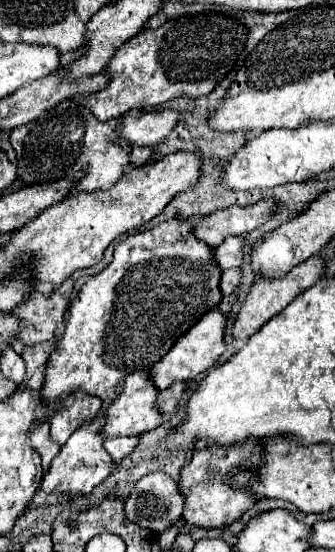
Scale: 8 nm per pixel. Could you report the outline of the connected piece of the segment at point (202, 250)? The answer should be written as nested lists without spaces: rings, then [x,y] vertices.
[[[185,218],[185,222],[163,222],[159,224],[157,228],[153,230],[145,230],[145,232],[137,232],[137,234],[131,234],[127,236],[117,248],[115,248],[115,258],[113,262],[103,270],[99,272],[97,276],[83,276],[75,282],[75,288],[73,288],[73,294],[71,294],[71,304],[65,312],[65,332],[63,332],[63,338],[59,340],[55,352],[51,354],[49,358],[49,364],[47,364],[47,378],[45,378],[45,386],[41,388],[43,392],[43,398],[47,402],[57,402],[61,400],[65,394],[69,392],[75,392],[75,390],[83,390],[87,394],[93,394],[97,398],[101,398],[103,402],[113,402],[119,398],[121,394],[121,382],[125,380],[127,374],[135,372],[135,370],[143,370],[143,368],[149,368],[153,366],[155,362],[159,362],[171,348],[173,344],[195,324],[199,322],[209,310],[213,310],[223,294],[221,294],[221,288],[219,288],[219,280],[221,280],[221,274],[223,270],[215,266],[215,258],[213,258],[213,248],[209,248],[205,242],[193,238],[193,220]]]

